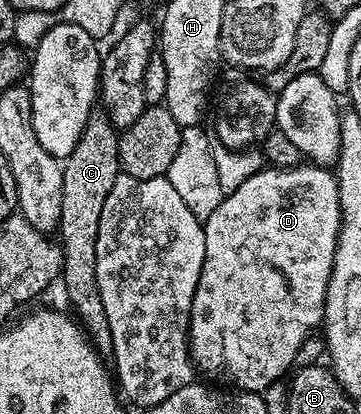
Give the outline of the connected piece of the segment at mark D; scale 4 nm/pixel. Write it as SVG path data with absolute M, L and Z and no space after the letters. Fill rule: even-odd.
M314 164L262 168L242 179L203 222L205 255L195 300L191 300L189 354L200 373L230 382L241 392L264 392L294 369L300 346L325 317L328 278L340 232L339 188L332 169Z

